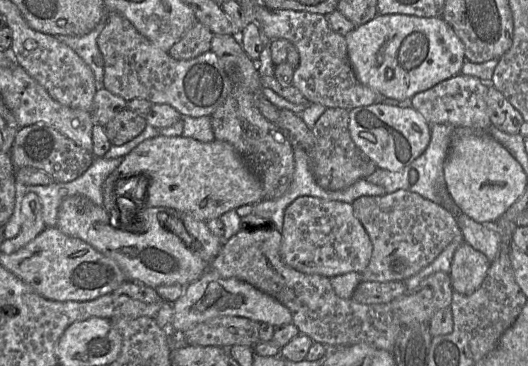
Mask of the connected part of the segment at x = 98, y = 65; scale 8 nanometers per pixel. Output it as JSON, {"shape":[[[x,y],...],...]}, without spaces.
{"shape":[[[104,21],[95,29],[83,36],[55,36],[59,41],[69,46],[91,68],[96,90],[102,86],[104,76],[104,60],[98,48],[97,39],[104,27]]]}

